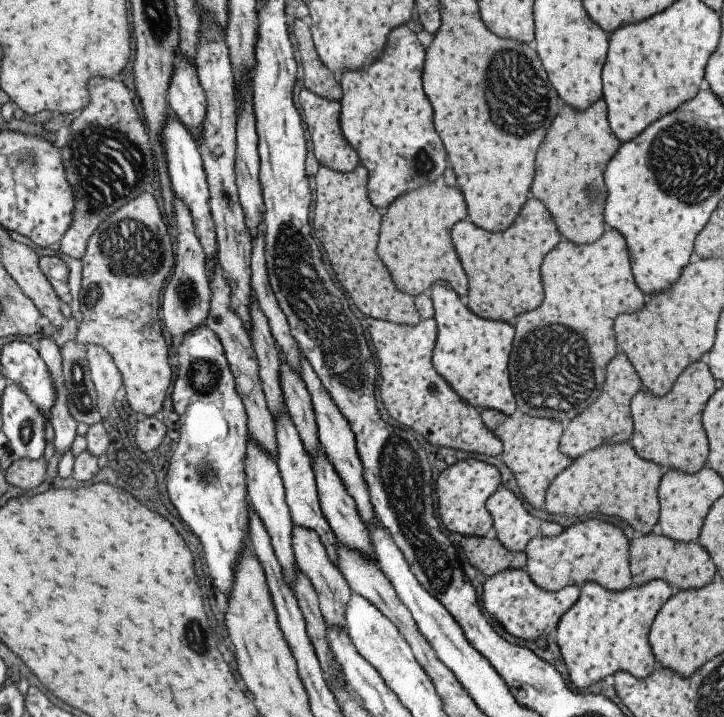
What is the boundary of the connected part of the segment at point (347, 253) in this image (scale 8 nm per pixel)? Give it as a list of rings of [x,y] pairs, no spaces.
[[[361,164],[353,170],[342,173],[329,167],[320,166],[315,173],[315,206],[313,206],[313,223],[310,225],[313,238],[321,244],[323,252],[329,258],[329,264],[342,290],[349,294],[352,303],[361,311],[361,314],[377,320],[389,321],[393,324],[412,327],[420,321],[418,310],[414,305],[414,297],[401,292],[391,280],[385,265],[379,260],[376,253],[382,210],[374,207],[367,196],[366,182],[368,172]]]

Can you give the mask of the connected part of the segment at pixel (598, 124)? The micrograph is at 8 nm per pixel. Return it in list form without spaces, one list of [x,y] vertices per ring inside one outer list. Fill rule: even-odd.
[[[601,98],[585,112],[563,106],[539,144],[531,194],[545,204],[555,228],[571,244],[591,244],[605,232],[601,216],[607,196],[603,168],[617,148],[619,142],[607,124],[605,101]]]

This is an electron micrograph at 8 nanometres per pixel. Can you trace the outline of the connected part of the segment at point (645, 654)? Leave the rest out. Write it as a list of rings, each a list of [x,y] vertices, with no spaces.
[[[661,579],[623,592],[605,590],[593,582],[582,584],[575,604],[560,616],[553,630],[570,684],[587,688],[617,671],[638,679],[649,676],[657,662],[648,643],[648,632],[661,605],[674,595],[673,590]]]

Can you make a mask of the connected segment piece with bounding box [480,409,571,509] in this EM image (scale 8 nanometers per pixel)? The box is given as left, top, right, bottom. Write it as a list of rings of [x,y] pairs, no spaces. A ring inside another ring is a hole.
[[[491,409],[480,410],[480,417],[481,422],[501,441],[501,460],[513,475],[521,496],[533,508],[543,509],[549,483],[565,466],[571,464],[571,460],[561,454],[559,448],[561,426],[549,419],[529,418],[519,413],[507,416]]]

